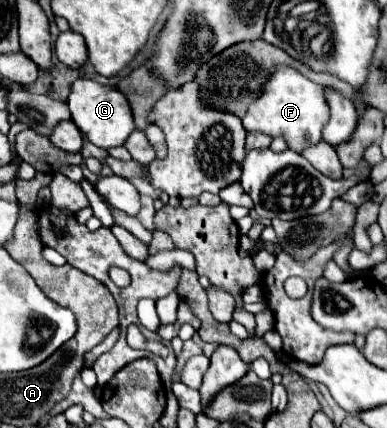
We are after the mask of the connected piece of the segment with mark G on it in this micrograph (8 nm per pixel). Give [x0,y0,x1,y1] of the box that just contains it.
[67,79,135,149]

